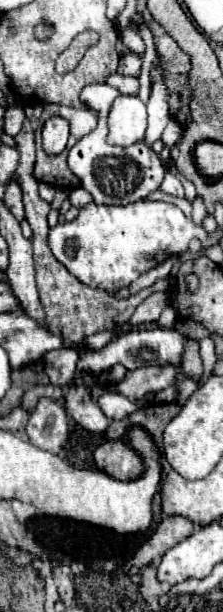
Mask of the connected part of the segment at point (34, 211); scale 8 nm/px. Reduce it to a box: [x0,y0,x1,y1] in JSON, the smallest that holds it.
[16,119,166,347]

